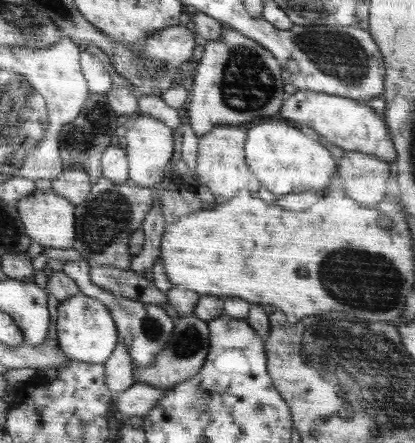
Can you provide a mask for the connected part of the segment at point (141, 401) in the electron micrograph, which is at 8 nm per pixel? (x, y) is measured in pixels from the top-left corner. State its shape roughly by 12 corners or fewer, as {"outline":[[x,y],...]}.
{"outline":[[135,382],[116,394],[123,419],[143,417],[165,389]]}

